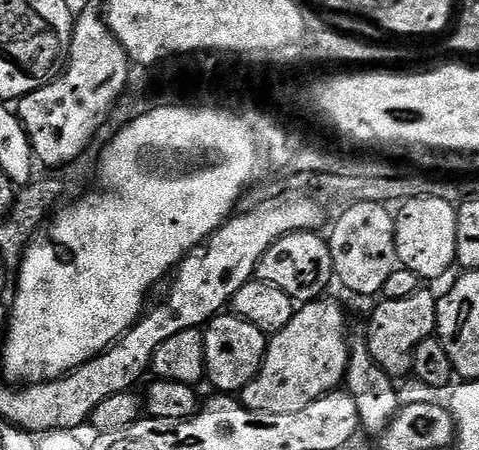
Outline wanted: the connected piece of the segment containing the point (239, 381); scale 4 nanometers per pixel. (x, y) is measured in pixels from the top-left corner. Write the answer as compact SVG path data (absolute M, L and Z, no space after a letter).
M220 314L207 321L203 334L205 338L206 379L211 380L214 391L219 394L239 394L257 374L263 365L269 343L268 333L262 332L253 322L234 314Z

